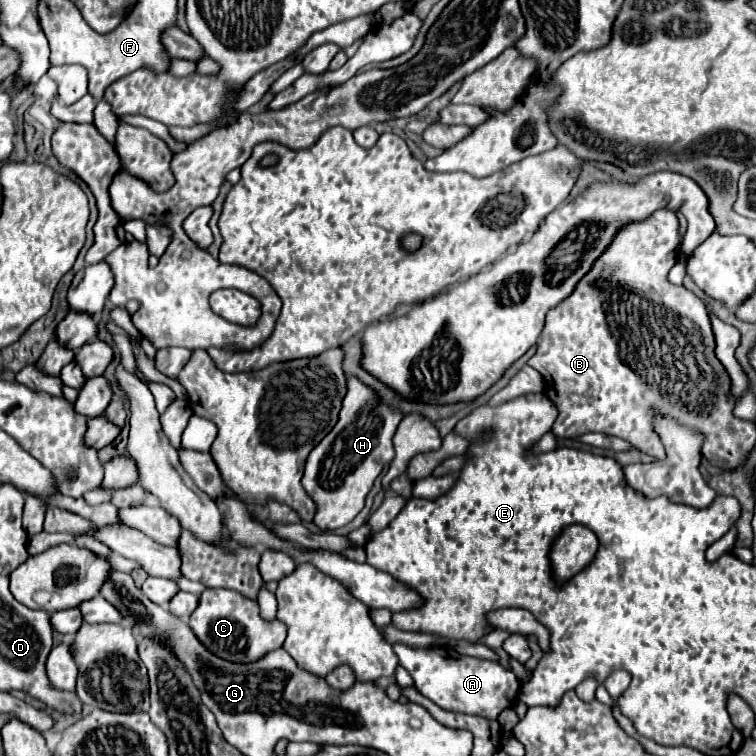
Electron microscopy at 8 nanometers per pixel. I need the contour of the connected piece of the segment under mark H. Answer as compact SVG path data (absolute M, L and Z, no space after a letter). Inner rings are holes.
M356 378L348 380L348 394L344 396L340 418L330 434L310 452L302 486L316 504L314 524L320 530L336 530L346 526L362 508L376 476L384 464L394 460L392 436L402 420L398 410L378 404L378 398Z

